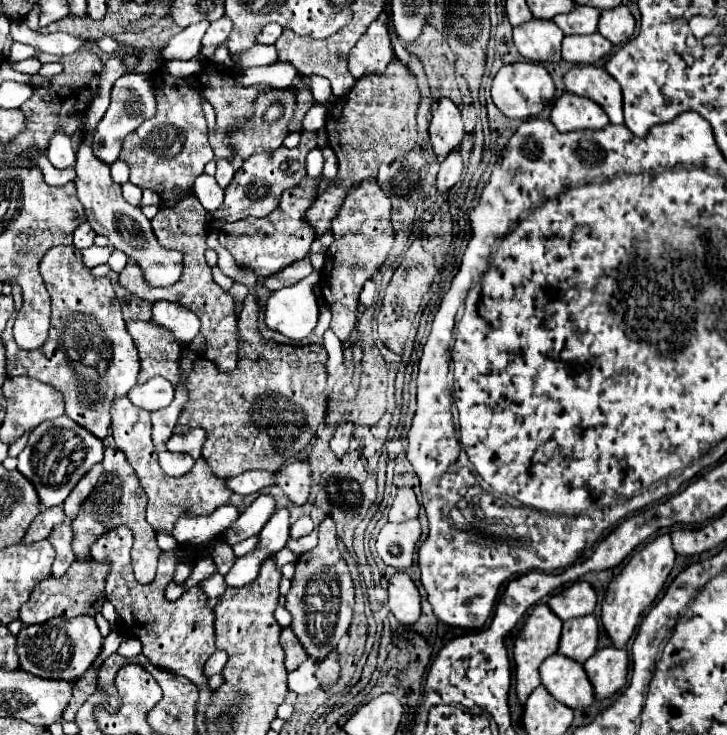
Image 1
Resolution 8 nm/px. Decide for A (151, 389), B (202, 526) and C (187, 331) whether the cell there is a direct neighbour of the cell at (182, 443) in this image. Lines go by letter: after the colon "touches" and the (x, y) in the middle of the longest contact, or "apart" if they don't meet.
A: apart
B: apart
C: apart

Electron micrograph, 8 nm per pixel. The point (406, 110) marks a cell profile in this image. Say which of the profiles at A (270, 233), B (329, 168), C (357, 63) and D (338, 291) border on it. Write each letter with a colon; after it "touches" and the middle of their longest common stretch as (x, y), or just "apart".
A: touches (308, 220)
B: touches (337, 159)
C: touches (376, 72)
D: touches (346, 196)

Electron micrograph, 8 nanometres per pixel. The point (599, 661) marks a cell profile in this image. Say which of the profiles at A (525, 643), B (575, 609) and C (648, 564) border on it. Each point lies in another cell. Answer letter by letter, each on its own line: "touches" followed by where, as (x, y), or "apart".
A: apart
B: apart
C: touches (617, 647)

